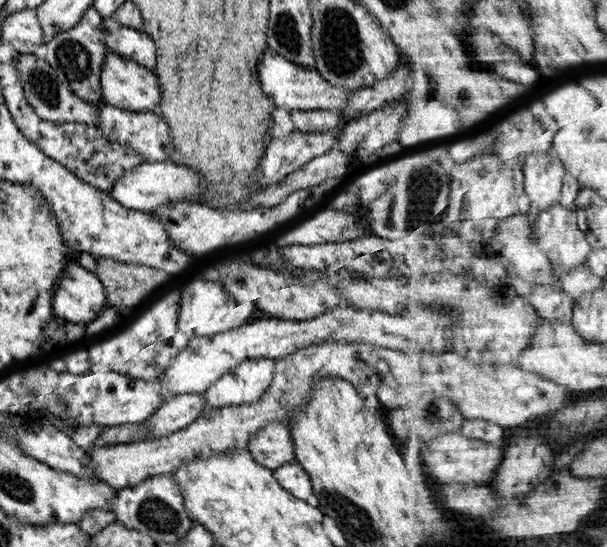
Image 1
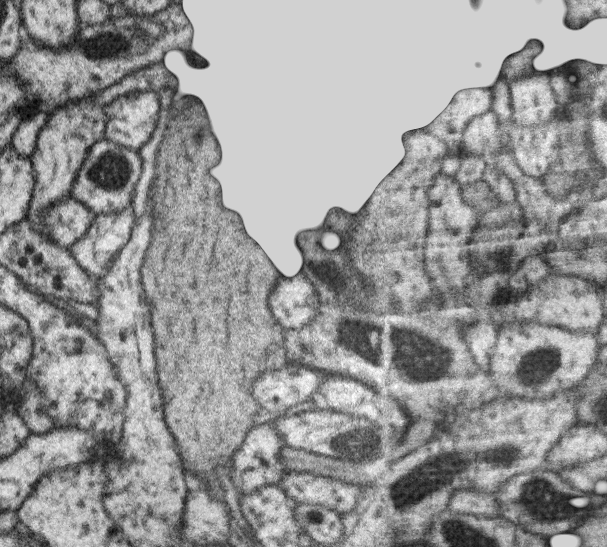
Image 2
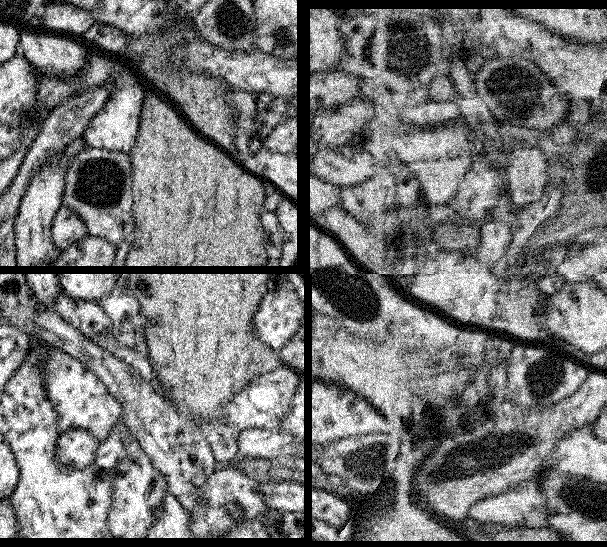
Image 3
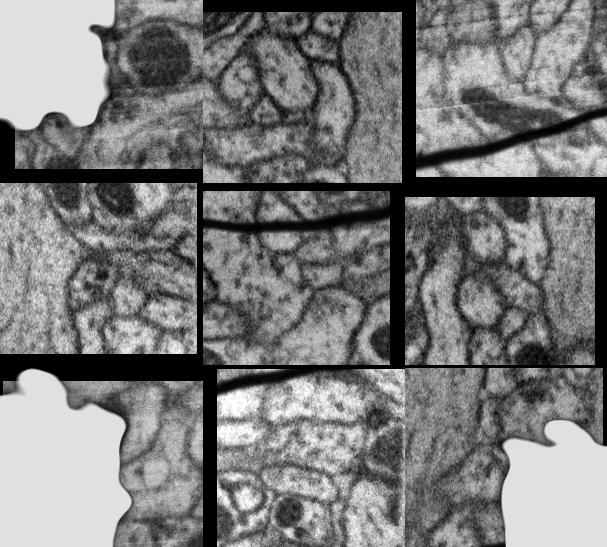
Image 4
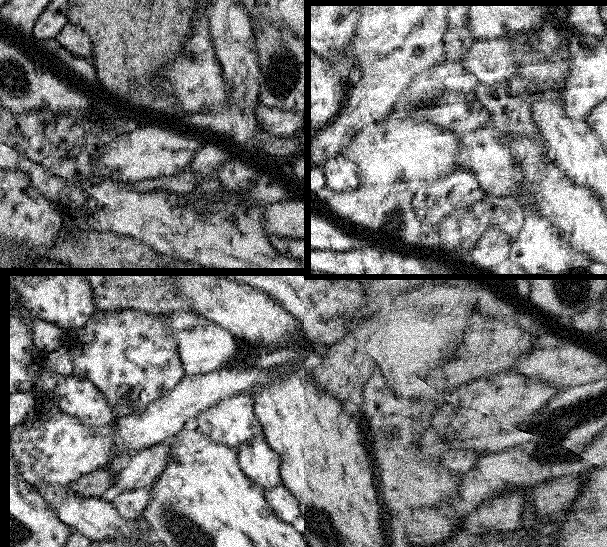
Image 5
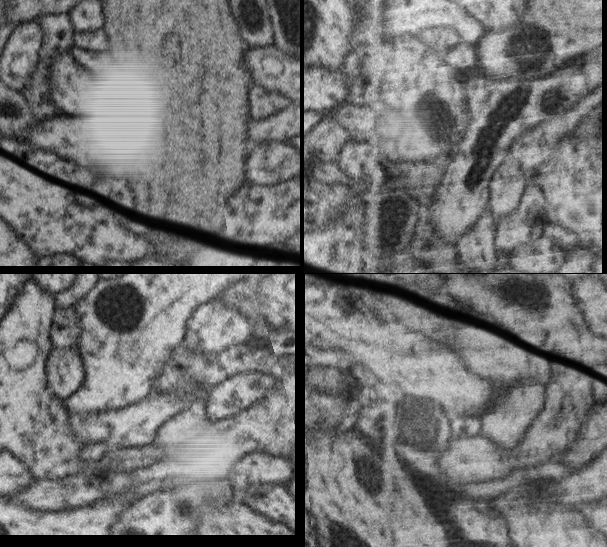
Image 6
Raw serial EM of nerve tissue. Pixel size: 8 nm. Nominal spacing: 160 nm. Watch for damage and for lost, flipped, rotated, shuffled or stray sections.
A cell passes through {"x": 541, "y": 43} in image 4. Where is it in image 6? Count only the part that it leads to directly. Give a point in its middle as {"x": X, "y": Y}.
{"x": 528, "y": 224}

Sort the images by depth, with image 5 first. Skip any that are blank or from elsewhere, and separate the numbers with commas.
5, 1, 6, 4, 3, 2

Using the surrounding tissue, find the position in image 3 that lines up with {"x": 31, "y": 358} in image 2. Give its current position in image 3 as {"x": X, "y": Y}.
{"x": 27, "y": 375}

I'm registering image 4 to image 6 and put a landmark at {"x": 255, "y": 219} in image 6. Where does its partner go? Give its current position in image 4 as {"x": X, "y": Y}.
{"x": 481, "y": 425}

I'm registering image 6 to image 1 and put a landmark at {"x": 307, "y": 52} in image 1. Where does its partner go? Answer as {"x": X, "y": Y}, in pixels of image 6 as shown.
{"x": 265, "y": 43}

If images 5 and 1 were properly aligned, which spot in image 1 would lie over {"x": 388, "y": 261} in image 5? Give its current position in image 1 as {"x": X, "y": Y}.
{"x": 412, "y": 252}

